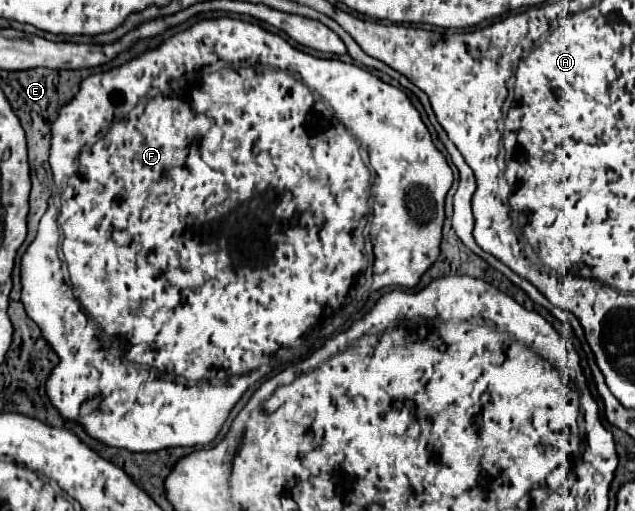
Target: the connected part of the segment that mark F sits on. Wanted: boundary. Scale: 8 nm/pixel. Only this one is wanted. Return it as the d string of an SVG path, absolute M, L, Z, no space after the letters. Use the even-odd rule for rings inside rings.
M229 17L197 21L193 27L165 39L159 47L141 53L139 57L119 67L85 77L81 81L77 95L61 107L57 119L51 125L49 163L51 163L55 183L57 185L61 181L67 183L67 187L61 193L61 211L57 211L53 201L49 203L49 213L45 213L39 223L37 241L33 241L27 247L21 261L21 283L23 283L21 299L23 299L25 311L39 325L41 335L51 345L51 349L59 355L59 363L53 367L53 371L47 377L45 391L47 391L49 401L53 403L53 407L59 411L59 415L65 421L81 423L89 437L109 447L129 449L133 453L151 453L151 451L161 451L167 447L209 445L221 431L225 419L229 417L231 409L237 405L241 395L249 386L263 379L271 371L270 364L265 363L269 363L269 359L283 347L303 345L305 335L311 333L319 325L319 317L321 317L321 323L325 323L327 317L343 309L347 295L351 299L355 297L351 293L351 287L357 281L355 277L367 269L367 259L363 255L363 247L365 247L363 229L367 225L367 213L371 207L369 202L371 191L375 199L373 221L371 221L375 275L373 275L371 290L379 291L383 287L413 289L419 283L421 275L439 257L441 229L445 221L445 197L453 185L453 171L447 165L447 159L443 157L441 151L437 151L437 147L431 141L429 129L421 121L419 111L413 107L411 99L399 87L393 87L381 81L377 75L353 63L345 63L339 59L321 59L321 57L303 53L291 47L283 37L269 33L259 25L253 25L241 19L229 19ZM323 99L331 107L335 107L337 115L343 117L345 125L333 115L333 111L325 105ZM355 139L359 139L361 147L369 153L369 167L375 177L373 187L370 181L371 172L362 161L359 143ZM283 195L291 197L291 227L281 227L281 221L273 219L275 201L281 199ZM59 225L63 229L61 251L69 269L73 291L63 281L63 273L61 273ZM101 333L107 335L109 341L115 341L115 339L121 341L123 345L119 349L121 353L113 349L105 351L101 347Z

